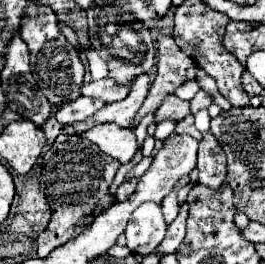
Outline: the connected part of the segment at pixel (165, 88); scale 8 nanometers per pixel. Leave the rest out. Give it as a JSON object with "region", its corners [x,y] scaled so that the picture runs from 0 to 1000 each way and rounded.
{"region":[[[604,140],[596,193],[604,193],[596,277],[589,277],[589,299],[566,330],[566,352],[558,352],[536,413],[521,420],[521,436],[498,466],[506,481],[528,466],[528,451],[551,428],[589,420],[589,405],[634,360],[649,360],[687,314],[740,292],[740,239],[709,208],[694,208],[672,170],[657,170],[657,140]]]}

